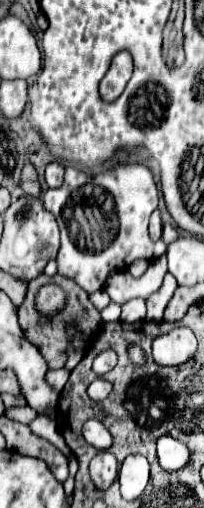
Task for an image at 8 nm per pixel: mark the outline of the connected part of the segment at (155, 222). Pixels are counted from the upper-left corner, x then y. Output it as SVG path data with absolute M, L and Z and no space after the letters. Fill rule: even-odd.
M155 210L155 212L151 214L149 232L151 232L151 238L153 238L153 240L159 240L159 238L161 238L161 232L163 232L163 224L161 224L161 216L159 216L159 210Z

